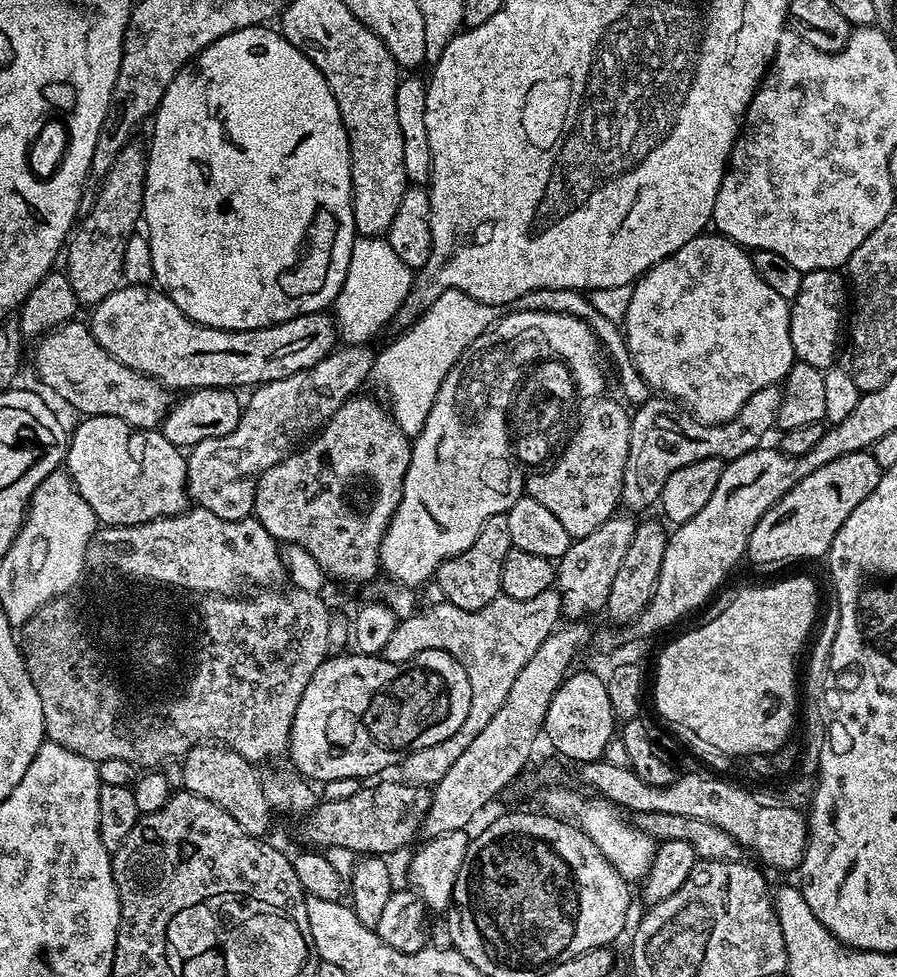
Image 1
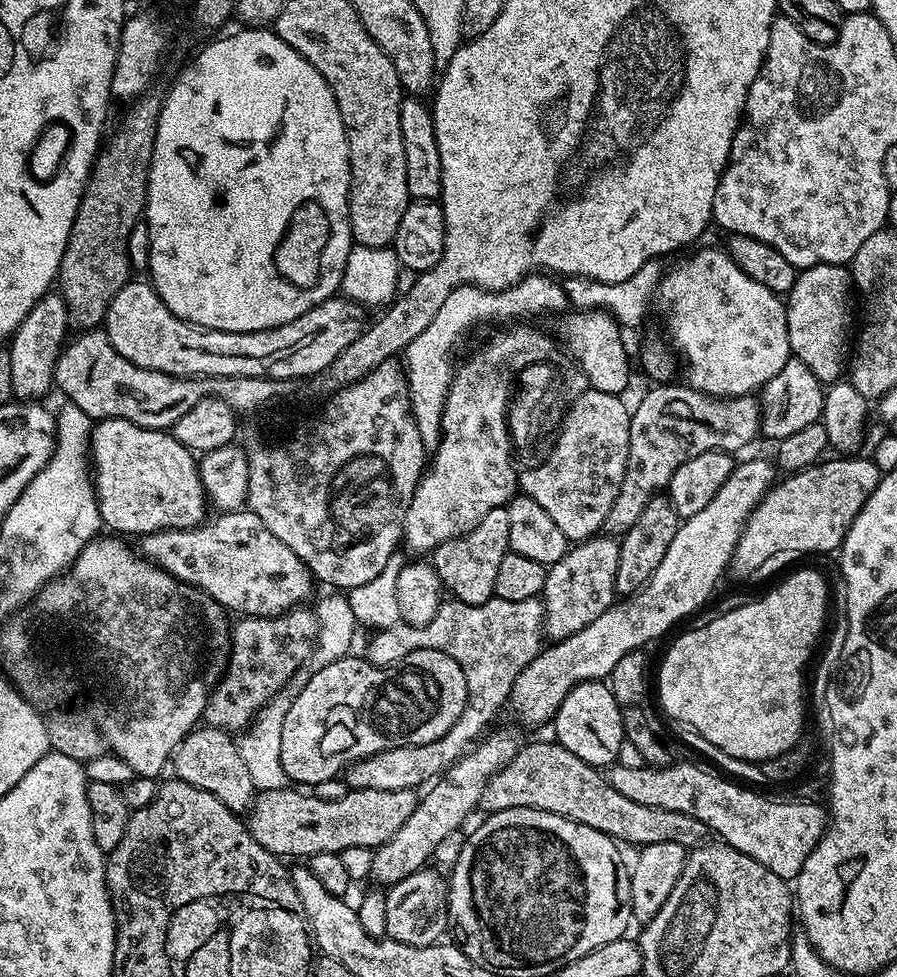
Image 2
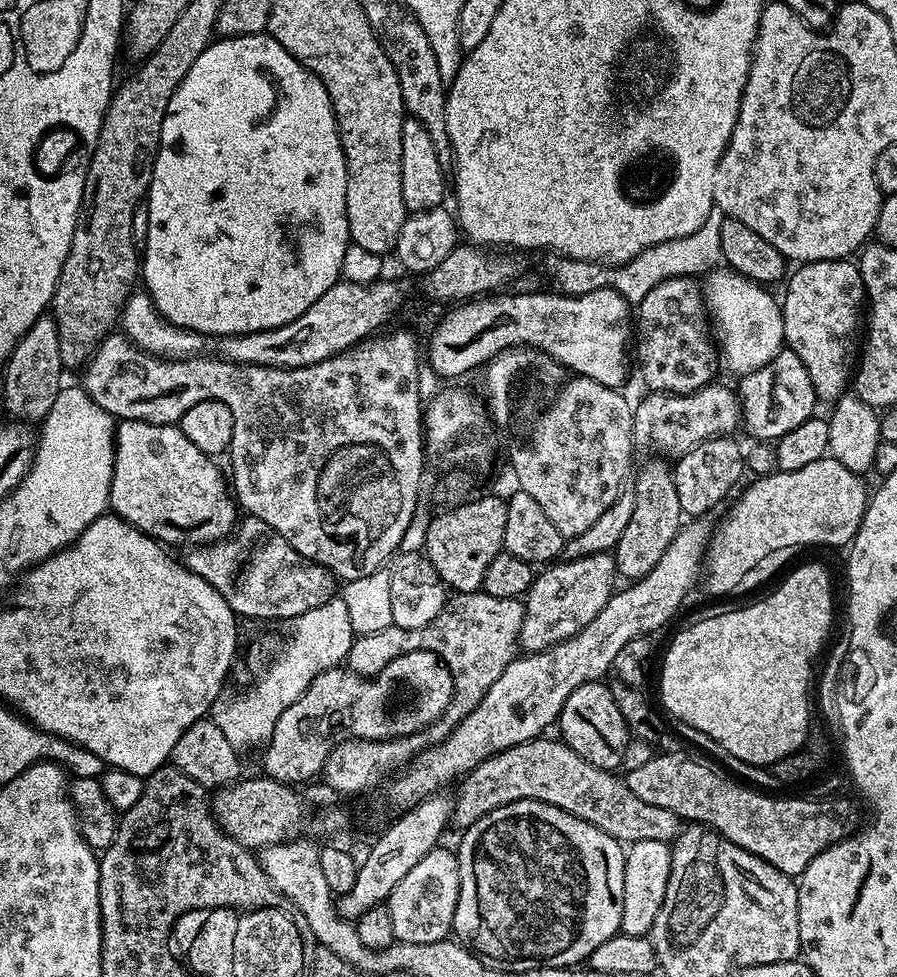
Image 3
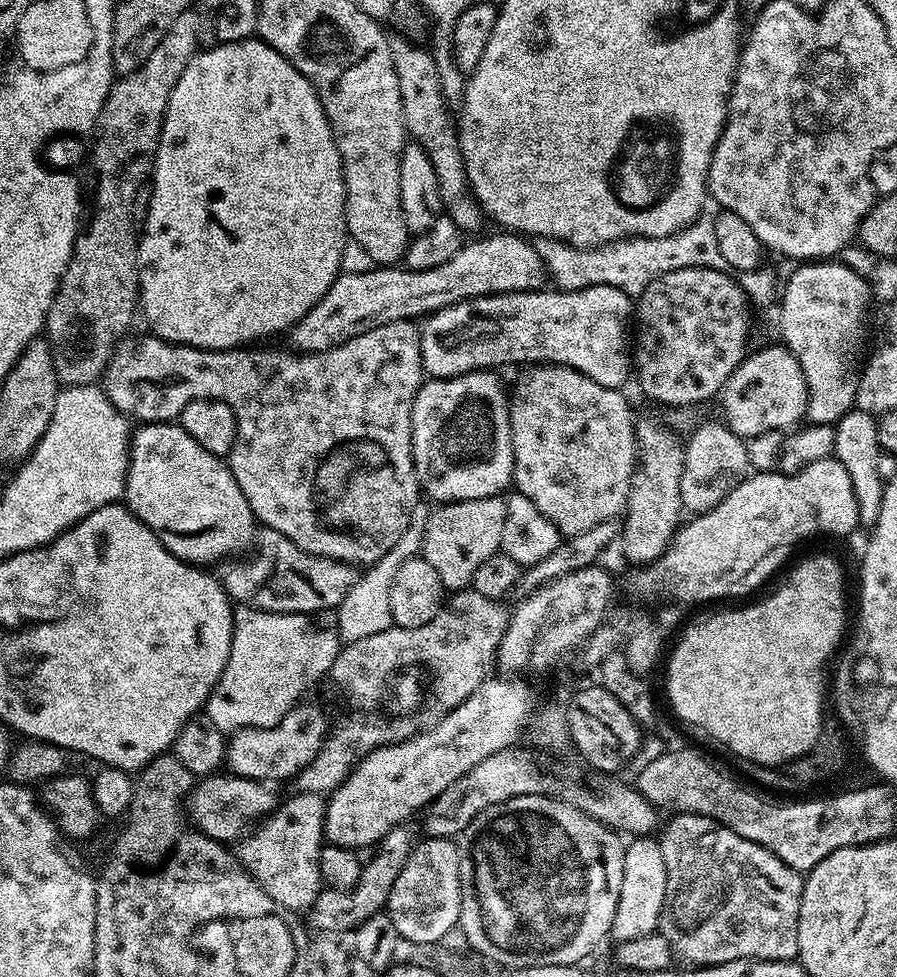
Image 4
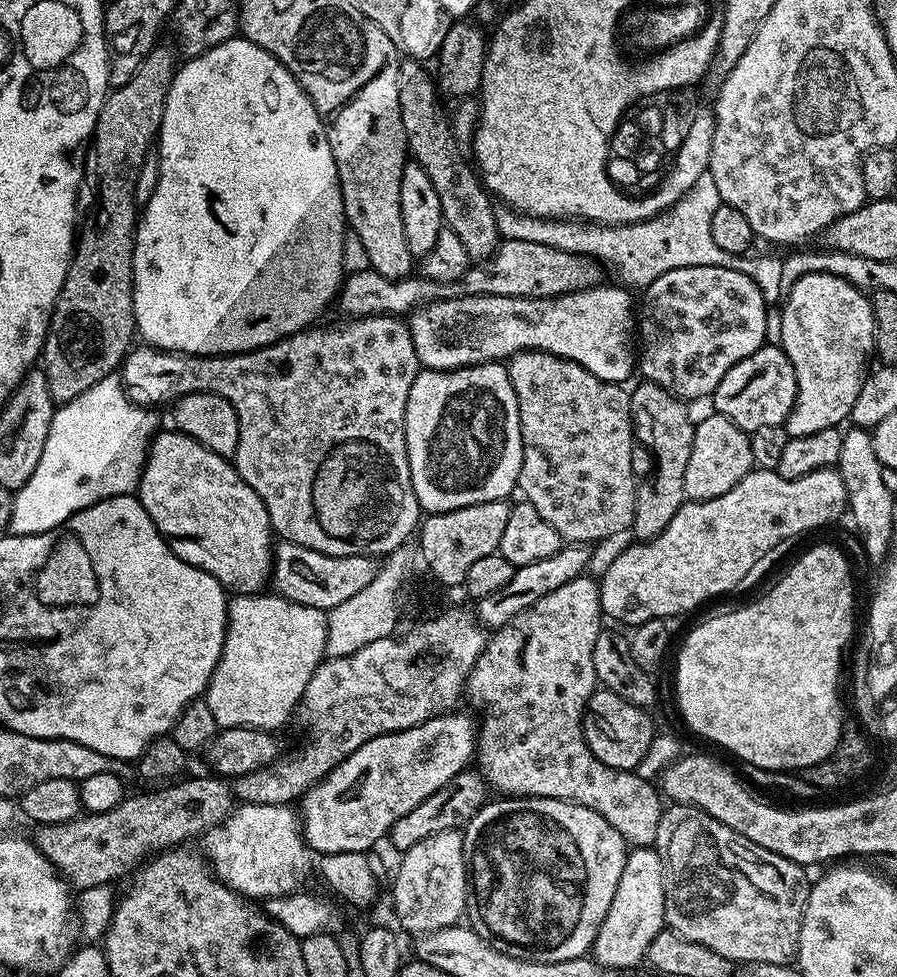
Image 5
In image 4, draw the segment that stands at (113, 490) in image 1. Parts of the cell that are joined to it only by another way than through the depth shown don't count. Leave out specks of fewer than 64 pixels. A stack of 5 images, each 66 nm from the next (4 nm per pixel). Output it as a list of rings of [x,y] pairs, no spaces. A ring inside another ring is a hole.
[[[144,422],[131,435],[123,503],[180,560],[212,566],[253,547],[258,521],[221,457],[202,450],[176,422]]]

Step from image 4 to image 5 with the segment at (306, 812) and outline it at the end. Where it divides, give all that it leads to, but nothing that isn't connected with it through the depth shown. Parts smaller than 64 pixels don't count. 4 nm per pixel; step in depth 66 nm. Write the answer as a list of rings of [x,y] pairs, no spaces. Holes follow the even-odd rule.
[[[241,803],[217,828],[203,833],[203,840],[202,852],[215,879],[245,898],[287,896],[297,891],[296,883],[308,868],[310,849],[304,842],[300,813],[286,804]]]

